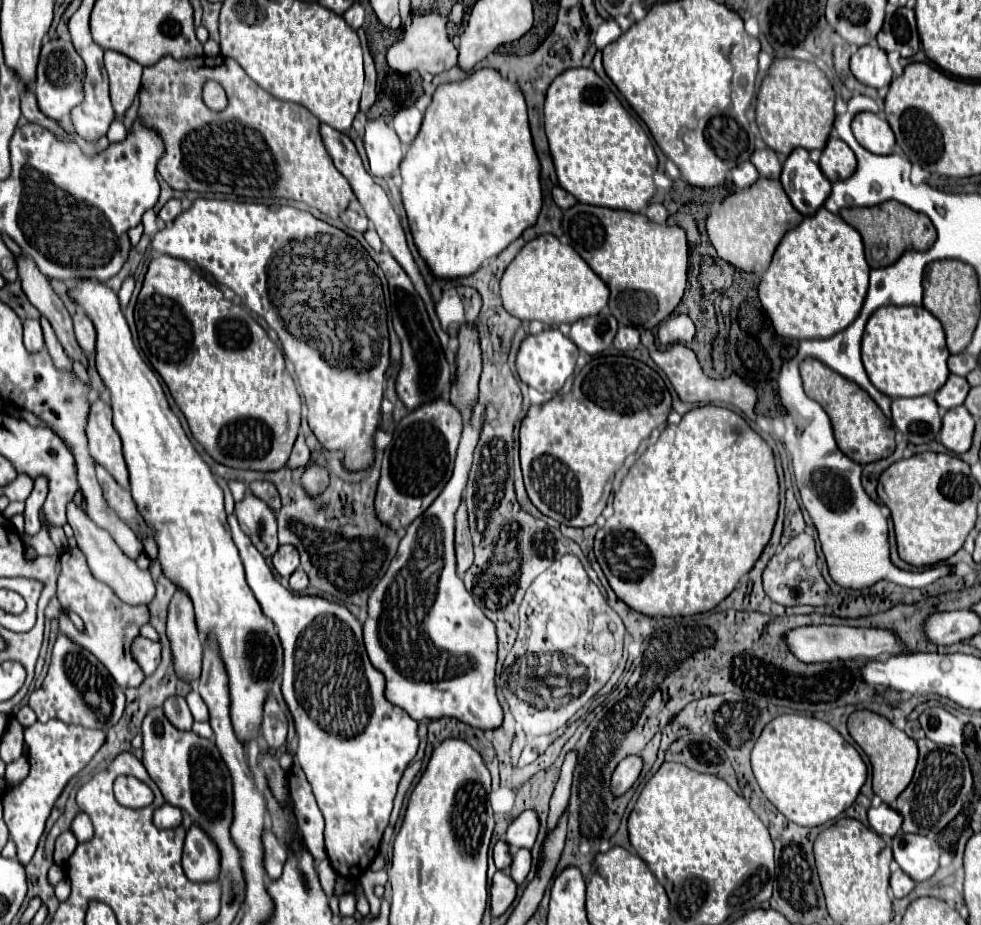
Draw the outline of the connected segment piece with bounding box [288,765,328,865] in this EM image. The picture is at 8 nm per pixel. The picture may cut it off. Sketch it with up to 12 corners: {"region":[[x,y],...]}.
{"region":[[300,765],[288,773],[298,827],[316,863],[328,859],[324,817]]}

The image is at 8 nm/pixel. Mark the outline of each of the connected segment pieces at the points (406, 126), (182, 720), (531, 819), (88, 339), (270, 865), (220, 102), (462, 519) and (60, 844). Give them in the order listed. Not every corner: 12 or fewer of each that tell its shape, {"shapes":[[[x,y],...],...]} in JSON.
{"shapes":[[[406,107],[394,115],[400,141],[410,145],[416,139],[422,113]],[[168,697],[162,705],[166,719],[180,731],[192,729],[184,697]],[[526,811],[506,831],[512,851],[532,849],[538,817]],[[82,311],[72,315],[84,353],[94,353],[94,325]],[[266,827],[262,833],[266,877],[278,879],[286,849]],[[216,83],[204,85],[204,103],[222,111],[228,103],[224,89]],[[464,501],[456,513],[456,559],[462,577],[474,561]],[[70,831],[56,841],[54,861],[58,865],[74,853],[78,841]]]}

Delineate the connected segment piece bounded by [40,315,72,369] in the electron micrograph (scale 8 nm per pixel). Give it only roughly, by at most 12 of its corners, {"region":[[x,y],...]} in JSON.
{"region":[[40,317],[44,341],[54,365],[72,369],[68,355],[56,339],[52,325]]}

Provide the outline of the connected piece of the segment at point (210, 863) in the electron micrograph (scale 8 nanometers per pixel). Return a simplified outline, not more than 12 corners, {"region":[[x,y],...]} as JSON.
{"region":[[198,825],[186,833],[182,867],[190,881],[218,877],[218,849]]}

